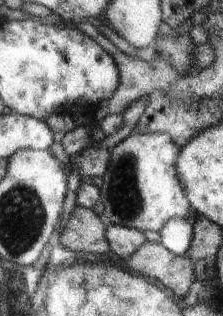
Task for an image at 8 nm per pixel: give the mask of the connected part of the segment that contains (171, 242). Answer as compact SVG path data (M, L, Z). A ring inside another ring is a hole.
M189 216L171 218L158 232L160 242L172 253L185 256L192 241L194 220Z

